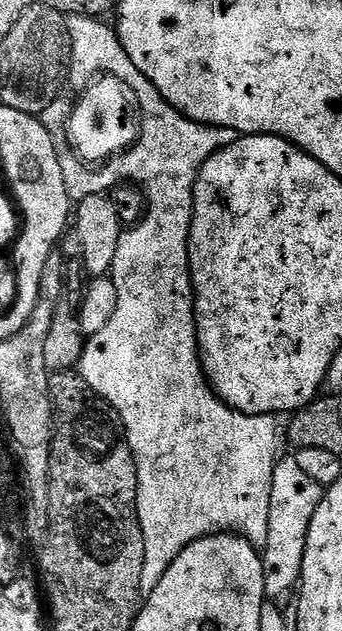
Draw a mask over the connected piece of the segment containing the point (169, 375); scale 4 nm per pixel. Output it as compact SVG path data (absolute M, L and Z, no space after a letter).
M67 16L67 25L71 35L70 79L78 82L98 71L108 71L110 74L119 73L123 80L130 81L138 93L138 101L143 103L143 108L147 108L148 127L147 132L143 132L143 144L139 144L134 152L127 155L127 160L119 160L119 164L114 164L104 176L90 180L89 192L90 195L98 198L110 193L112 191L110 188L115 188L118 184L125 183L126 180L132 180L143 191L143 196L147 199L147 217L136 228L131 228L128 232L124 231L120 235L117 242L117 258L113 258L113 266L109 273L109 277L117 288L116 313L113 314L112 321L100 333L90 337L84 343L77 371L89 388L97 394L101 394L101 398L105 398L114 406L117 414L123 420L123 427L127 429L127 441L135 456L135 469L139 483L139 493L135 499L135 512L139 517L139 525L145 538L145 566L141 570L141 590L144 597L149 597L153 594L153 590L157 590L157 582L161 582L161 578L165 574L165 570L169 570L173 558L177 558L177 554L181 554L181 550L185 550L185 546L197 542L203 536L217 536L232 532L256 546L261 546L266 542L269 534L269 498L273 494L273 470L277 459L277 453L275 453L275 422L277 420L275 416L246 416L243 412L236 412L234 408L224 404L216 396L215 389L207 383L203 371L203 361L199 359L199 339L195 336L195 288L191 285L191 263L189 262L189 234L195 209L195 183L207 159L213 153L221 151L222 148L228 148L237 139L237 134L228 128L212 128L210 124L198 124L196 120L182 116L175 107L164 100L163 95L151 85L149 78L145 78L145 74L141 74L141 70L137 70L137 66L133 66L129 54L125 54L123 43L119 40L118 31L112 25L110 28L109 25L103 23L107 22L94 16Z

